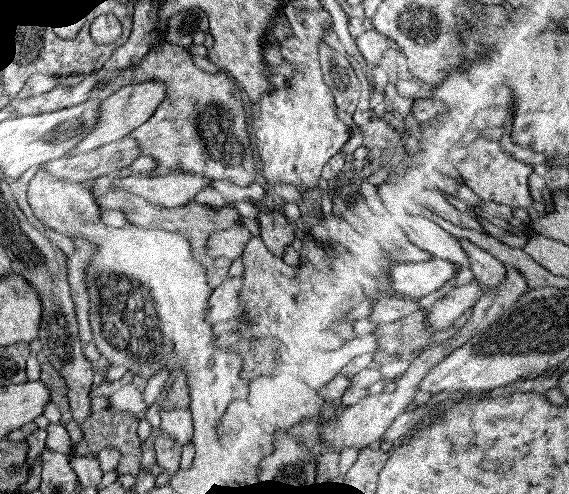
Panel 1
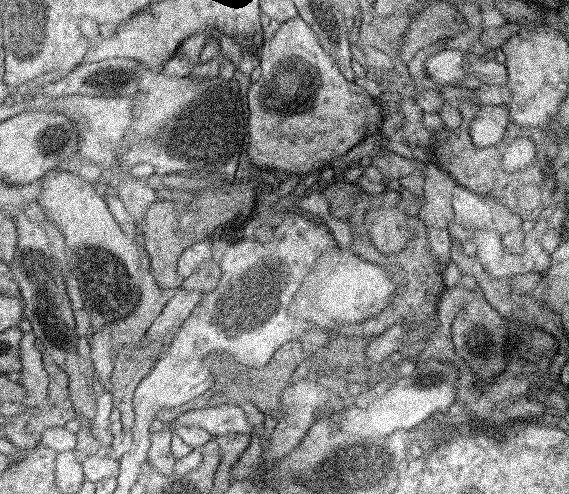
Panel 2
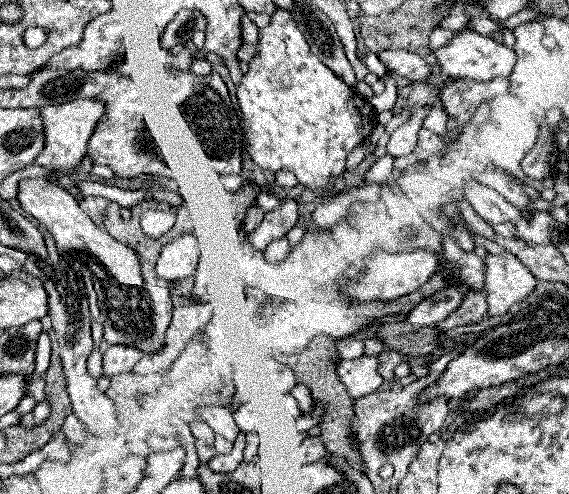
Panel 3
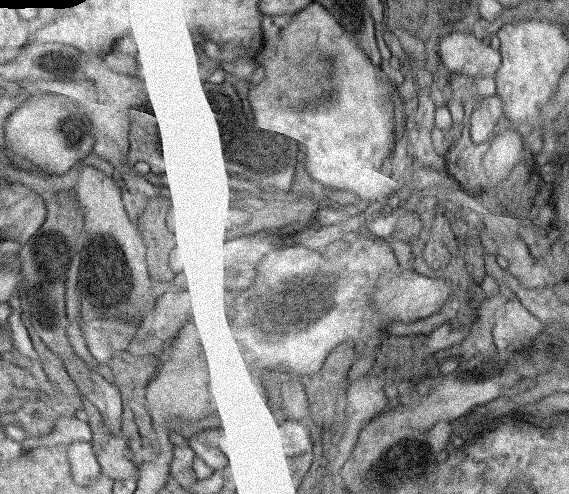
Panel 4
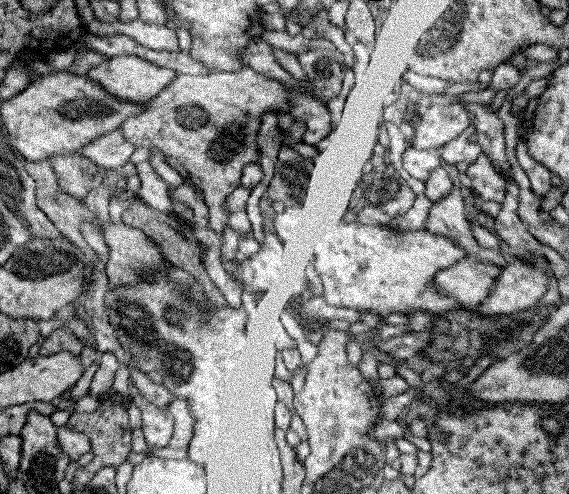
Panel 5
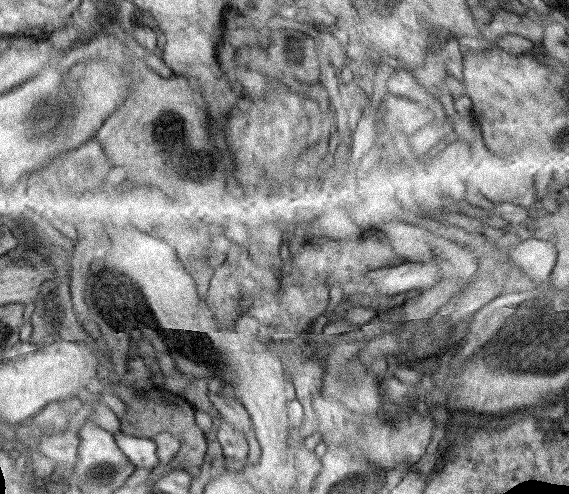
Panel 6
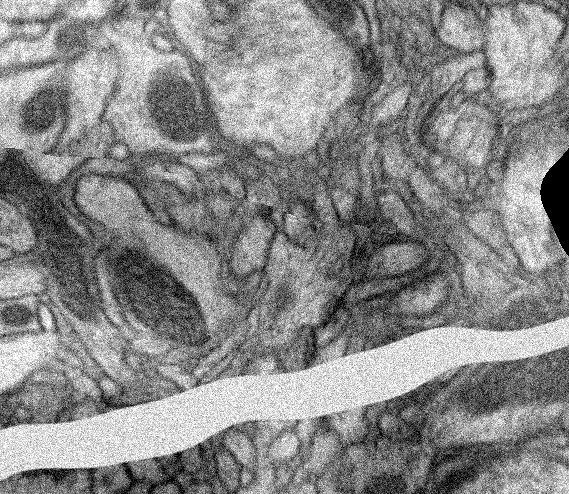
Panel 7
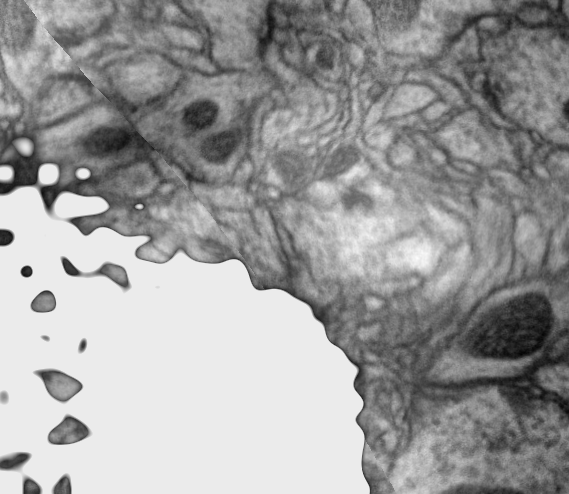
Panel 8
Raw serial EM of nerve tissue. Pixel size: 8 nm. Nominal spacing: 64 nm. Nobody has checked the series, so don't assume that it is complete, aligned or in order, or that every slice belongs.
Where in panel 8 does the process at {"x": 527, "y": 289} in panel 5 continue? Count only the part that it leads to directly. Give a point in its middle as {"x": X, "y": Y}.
{"x": 453, "y": 270}

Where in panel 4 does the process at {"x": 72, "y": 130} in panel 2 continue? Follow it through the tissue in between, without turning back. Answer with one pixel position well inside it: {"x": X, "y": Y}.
{"x": 51, "y": 134}

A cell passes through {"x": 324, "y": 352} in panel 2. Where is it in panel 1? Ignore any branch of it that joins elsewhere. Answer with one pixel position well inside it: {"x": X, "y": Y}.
{"x": 405, "y": 336}

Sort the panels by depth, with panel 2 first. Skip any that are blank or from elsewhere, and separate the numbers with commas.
2, 4, 3, 7, 1, 6, 8, 5

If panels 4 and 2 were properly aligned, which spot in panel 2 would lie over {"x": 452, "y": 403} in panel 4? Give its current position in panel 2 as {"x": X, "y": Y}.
{"x": 411, "y": 409}

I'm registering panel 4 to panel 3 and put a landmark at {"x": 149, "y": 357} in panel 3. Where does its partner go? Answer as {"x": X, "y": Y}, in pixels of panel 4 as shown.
{"x": 135, "y": 344}

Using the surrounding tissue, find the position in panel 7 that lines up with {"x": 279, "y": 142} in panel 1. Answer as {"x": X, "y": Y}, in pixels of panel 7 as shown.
{"x": 252, "y": 105}

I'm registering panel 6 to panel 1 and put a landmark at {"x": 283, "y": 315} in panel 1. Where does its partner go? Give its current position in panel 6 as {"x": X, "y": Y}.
{"x": 268, "y": 315}

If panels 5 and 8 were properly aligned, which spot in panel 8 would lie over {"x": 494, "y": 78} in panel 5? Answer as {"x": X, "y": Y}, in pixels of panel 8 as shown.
{"x": 450, "y": 53}

